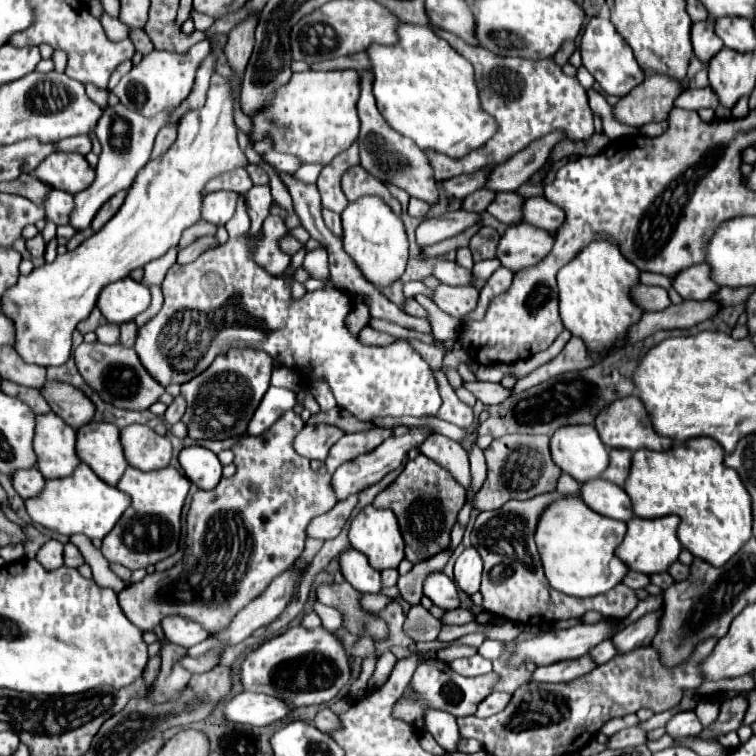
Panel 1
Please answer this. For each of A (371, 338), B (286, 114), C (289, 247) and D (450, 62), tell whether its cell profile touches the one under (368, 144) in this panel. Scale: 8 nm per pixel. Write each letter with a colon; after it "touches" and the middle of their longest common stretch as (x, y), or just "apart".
A: apart
B: touches (356, 106)
C: apart
D: touches (385, 118)

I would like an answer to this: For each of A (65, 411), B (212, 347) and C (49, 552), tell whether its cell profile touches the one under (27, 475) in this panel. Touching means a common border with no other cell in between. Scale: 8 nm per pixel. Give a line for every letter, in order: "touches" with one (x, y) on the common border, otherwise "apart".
A: apart
B: apart
C: apart

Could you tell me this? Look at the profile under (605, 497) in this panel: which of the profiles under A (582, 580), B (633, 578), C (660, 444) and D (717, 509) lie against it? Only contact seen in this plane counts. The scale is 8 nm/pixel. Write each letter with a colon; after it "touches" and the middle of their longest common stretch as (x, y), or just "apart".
A: touches (599, 513)
B: apart
C: apart
D: touches (630, 499)

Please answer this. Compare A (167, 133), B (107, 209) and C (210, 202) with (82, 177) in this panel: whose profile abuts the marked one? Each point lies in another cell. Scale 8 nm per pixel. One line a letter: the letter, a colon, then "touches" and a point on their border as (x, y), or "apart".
A: apart
B: apart
C: apart

